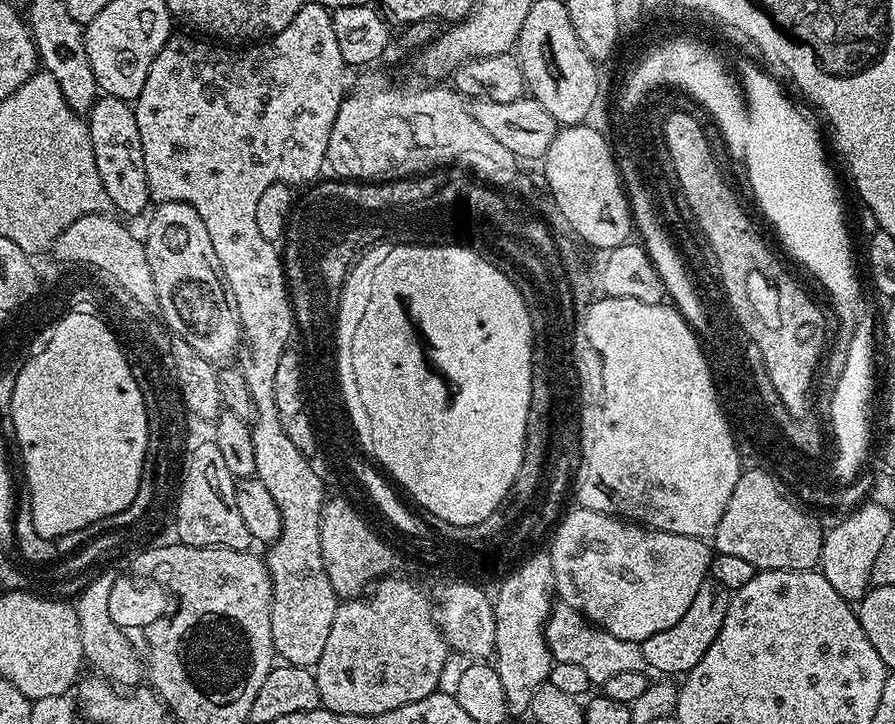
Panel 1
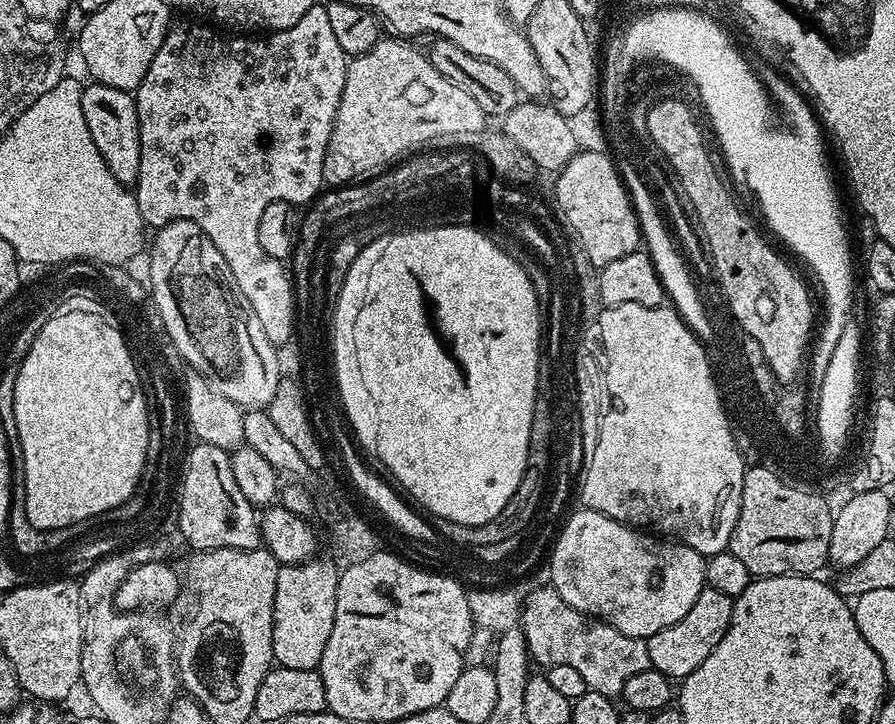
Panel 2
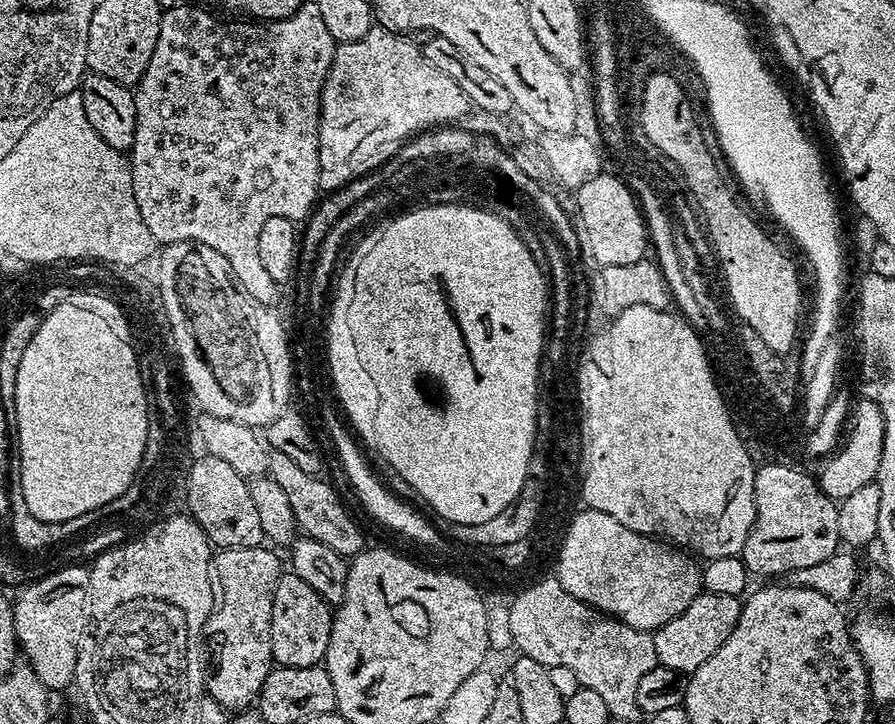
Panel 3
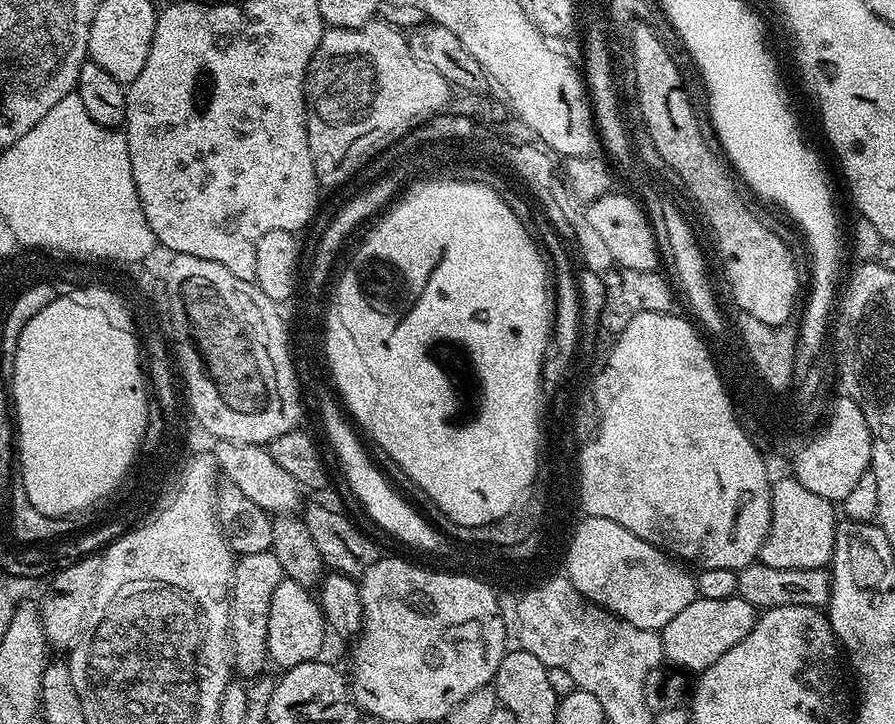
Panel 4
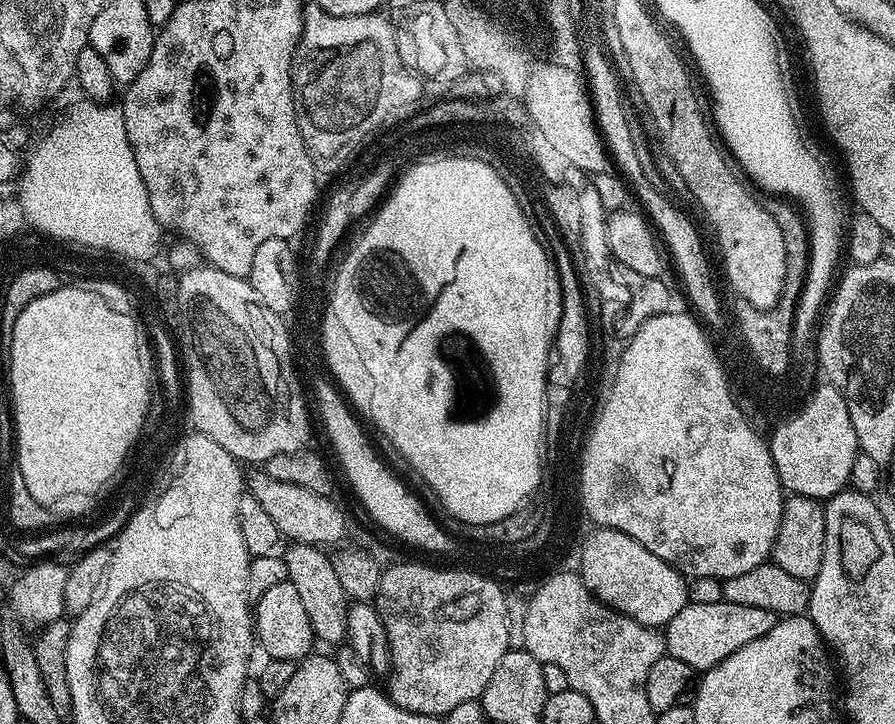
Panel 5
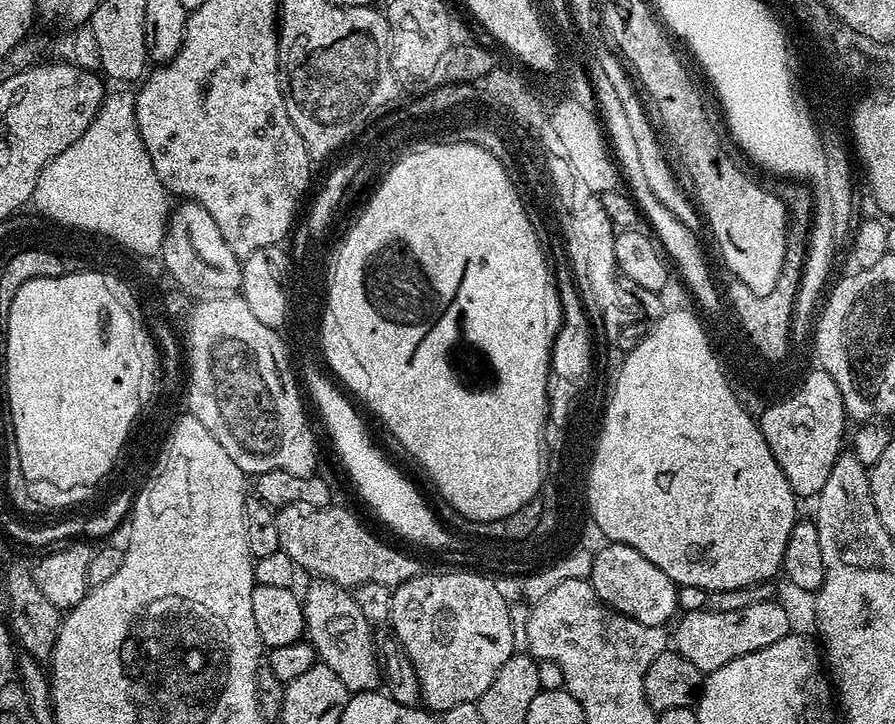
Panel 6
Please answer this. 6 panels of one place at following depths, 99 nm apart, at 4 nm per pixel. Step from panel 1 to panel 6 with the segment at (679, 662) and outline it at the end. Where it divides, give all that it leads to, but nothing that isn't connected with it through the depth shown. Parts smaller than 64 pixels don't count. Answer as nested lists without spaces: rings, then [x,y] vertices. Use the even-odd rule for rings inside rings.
[[[763,600],[742,610],[685,612],[675,621],[675,651],[680,652],[682,658],[690,658],[700,672],[707,674],[718,670],[718,666],[726,666],[726,662],[734,662],[734,658],[742,658],[742,654],[766,650],[766,646],[778,642],[778,638],[786,638],[793,631],[792,616],[778,600]]]

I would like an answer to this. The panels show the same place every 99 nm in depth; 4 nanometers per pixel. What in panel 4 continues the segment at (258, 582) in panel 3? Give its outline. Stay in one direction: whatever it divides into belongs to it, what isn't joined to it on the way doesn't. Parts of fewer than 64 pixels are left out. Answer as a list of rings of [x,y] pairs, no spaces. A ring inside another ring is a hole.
[[[271,550],[262,554],[241,556],[232,569],[232,622],[230,635],[234,649],[234,668],[247,678],[255,678],[265,671],[268,660],[268,619],[270,618],[270,598],[278,590],[278,582],[286,577],[282,562]]]

